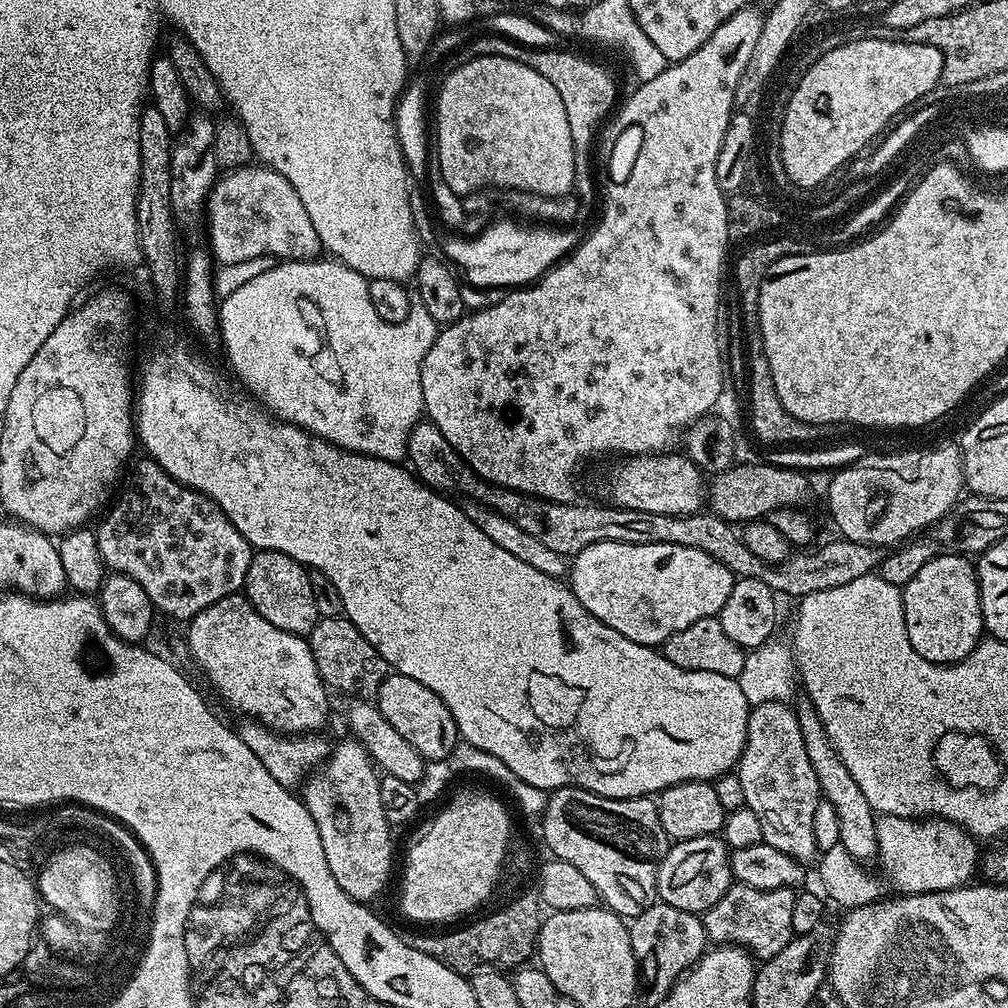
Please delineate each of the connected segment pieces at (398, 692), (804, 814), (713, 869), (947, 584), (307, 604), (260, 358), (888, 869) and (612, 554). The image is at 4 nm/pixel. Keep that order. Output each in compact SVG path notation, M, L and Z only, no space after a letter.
M393 671L382 682L374 703L386 722L390 722L390 726L394 726L425 761L447 761L458 743L458 733L446 702L442 702L442 698L438 698L434 690L426 690L422 682L414 682L414 678L406 678L400 672Z
M771 700L749 709L747 740L736 767L745 807L752 810L762 824L764 843L790 854L803 864L815 861L819 848L814 830L814 811L822 798L817 775L809 764L805 743L795 711L783 701Z
M719 835L675 841L656 871L656 895L683 912L707 912L734 883L730 849Z
M948 550L943 554L933 556L910 582L904 585L904 625L906 634L910 638L910 646L935 664L951 666L957 664L959 660L967 658L976 649L985 635L984 619L982 618L982 606L980 605L980 587L976 577L975 563L967 555L959 554L955 556L955 551Z
M262 548L253 551L250 558L242 595L252 603L254 610L258 610L258 614L262 614L262 618L266 618L266 622L270 622L270 626L278 626L278 630L286 630L295 636L307 637L321 618L308 574L309 569L294 558L278 550Z
M324 258L320 260L286 260L276 262L273 268L260 272L257 276L249 278L245 284L240 284L228 297L219 301L220 309L220 332L222 340L224 336L224 348L228 351L228 360L236 371L236 376L249 388L251 395L269 412L275 414L279 419L286 420L290 424L297 424L304 428L312 436L322 438L326 442L338 445L348 452L360 452L363 456L376 456L380 460L391 460L400 462L408 454L408 436L413 426L425 415L424 398L422 396L422 362L434 346L438 326L430 314L426 314L420 303L413 303L410 314L397 324L382 322L378 318L378 310L374 310L374 302L370 302L368 293L368 280L354 269L348 268L335 258Z
M879 815L875 826L877 861L901 893L945 892L965 885L973 870L976 850L959 824L939 818Z
M598 542L594 546L586 546L586 550L571 557L570 576L571 572L572 592L578 598L578 602L582 602L582 606L586 606L590 614L594 614L594 618L606 622L606 626L630 638L630 642L649 646L663 645L664 641L670 638L670 634L686 630L686 626L698 622L698 618L719 614L726 598L730 598L730 590L734 583L730 569L710 554L694 550L690 546L673 544Z

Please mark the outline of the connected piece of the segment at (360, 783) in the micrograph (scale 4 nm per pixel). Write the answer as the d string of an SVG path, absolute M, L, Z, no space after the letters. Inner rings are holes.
M347 739L337 748L335 745L323 767L303 781L302 799L320 831L322 850L326 850L334 882L350 898L372 902L392 872L393 829L382 810L382 797L378 794L380 776L371 754L359 740Z

